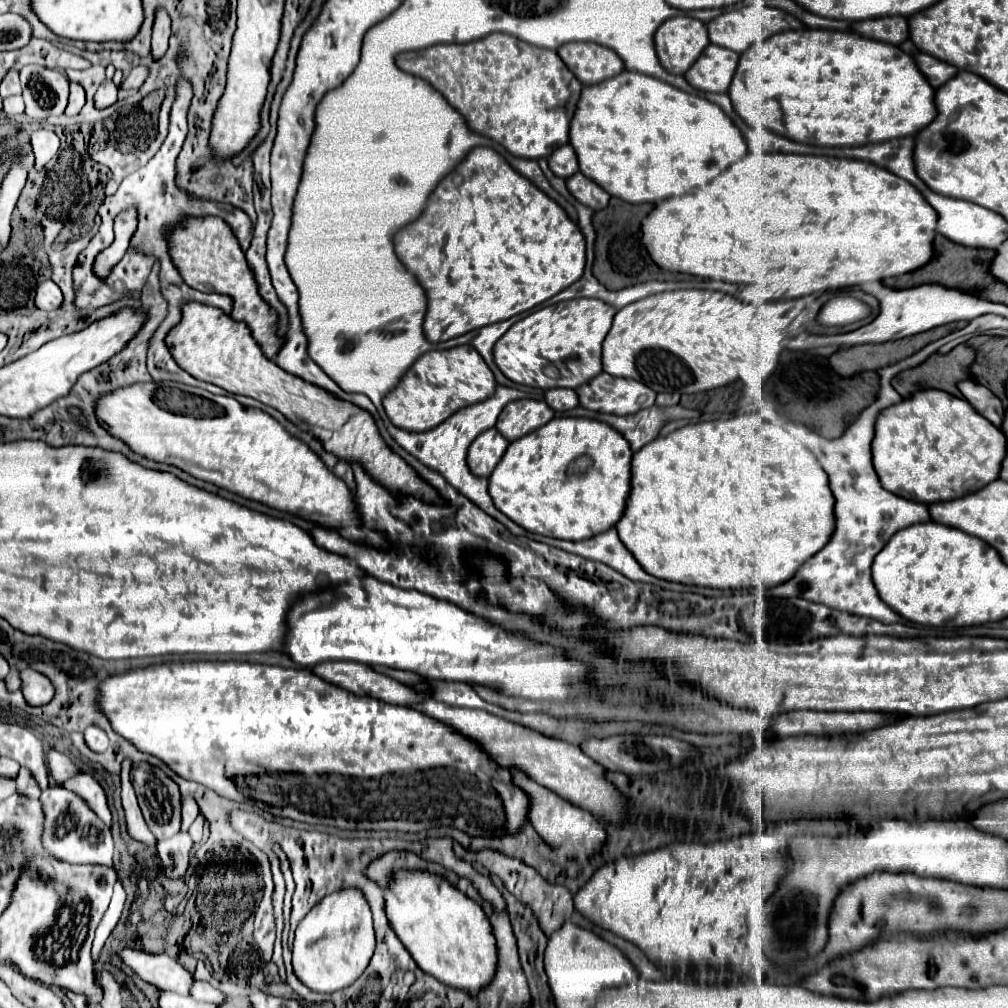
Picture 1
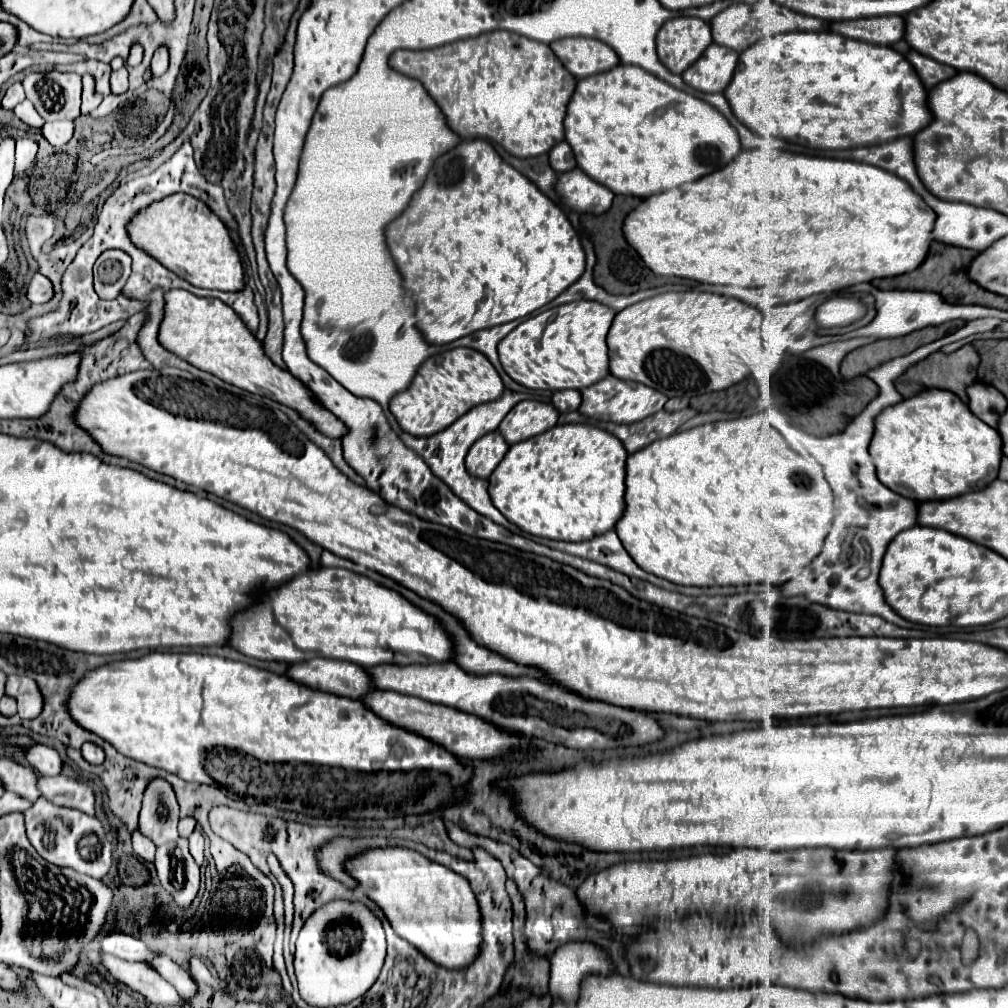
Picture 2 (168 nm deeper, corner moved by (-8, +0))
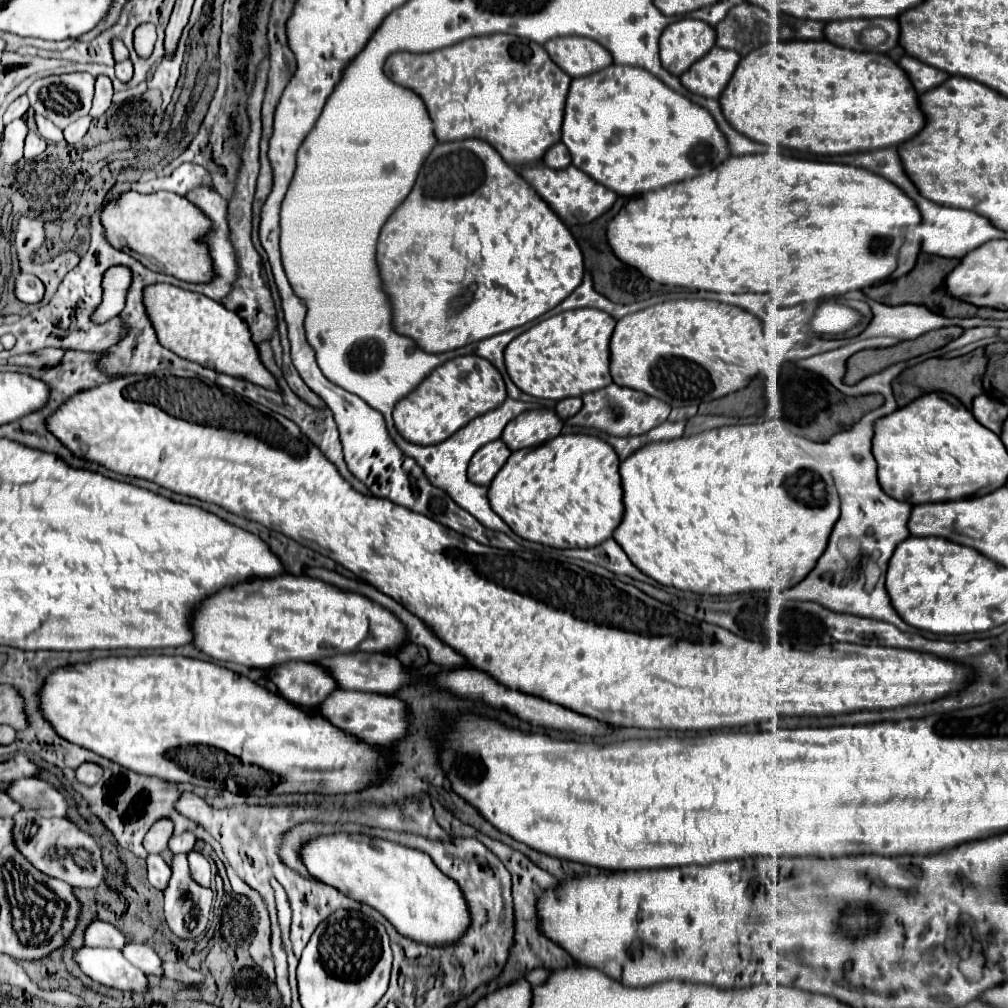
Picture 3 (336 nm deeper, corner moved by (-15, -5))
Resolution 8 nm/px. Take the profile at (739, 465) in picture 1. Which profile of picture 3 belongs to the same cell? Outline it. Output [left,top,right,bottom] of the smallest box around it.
[612,419,840,595]

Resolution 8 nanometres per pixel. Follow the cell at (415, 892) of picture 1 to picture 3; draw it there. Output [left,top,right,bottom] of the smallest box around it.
[298,831,468,943]

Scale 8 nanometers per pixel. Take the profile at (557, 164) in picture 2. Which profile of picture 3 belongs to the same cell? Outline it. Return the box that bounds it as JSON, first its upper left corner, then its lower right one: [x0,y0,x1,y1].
[542,143,570,169]

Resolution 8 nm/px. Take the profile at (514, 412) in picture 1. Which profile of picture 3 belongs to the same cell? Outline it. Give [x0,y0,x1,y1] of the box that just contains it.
[502,409,562,451]

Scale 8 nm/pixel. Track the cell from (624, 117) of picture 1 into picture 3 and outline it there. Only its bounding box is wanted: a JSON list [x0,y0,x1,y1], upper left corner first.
[562,63,730,197]

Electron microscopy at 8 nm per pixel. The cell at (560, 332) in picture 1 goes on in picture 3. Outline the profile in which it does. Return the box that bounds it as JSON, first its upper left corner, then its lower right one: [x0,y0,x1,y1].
[504,309,616,399]

